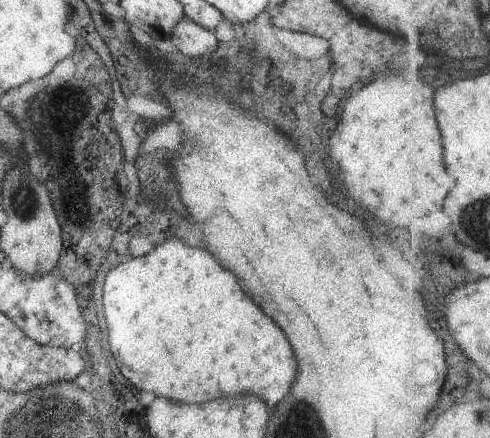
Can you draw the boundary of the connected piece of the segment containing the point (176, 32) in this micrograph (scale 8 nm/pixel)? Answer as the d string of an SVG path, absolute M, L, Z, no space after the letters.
M186 16L172 28L169 39L174 48L188 58L212 54L215 51L216 38L213 31L198 26Z

